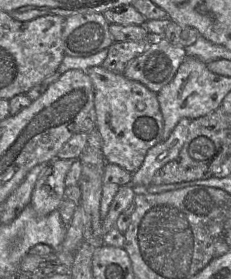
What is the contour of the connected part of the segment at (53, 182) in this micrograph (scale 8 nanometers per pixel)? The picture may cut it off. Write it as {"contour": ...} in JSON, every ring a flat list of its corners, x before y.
{"contour":[[54,159,35,183,30,205,37,215,46,216,57,210,65,197,65,178,73,160]]}

